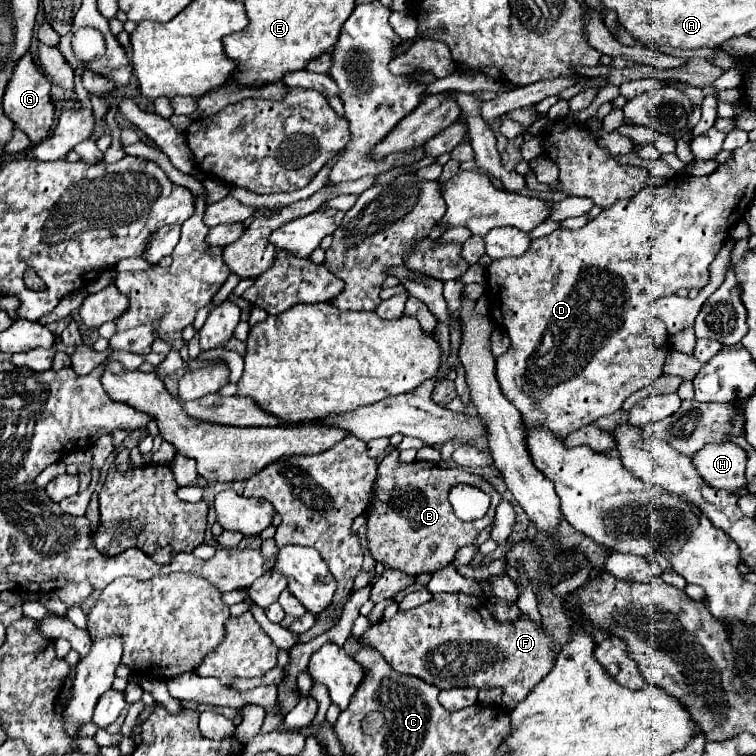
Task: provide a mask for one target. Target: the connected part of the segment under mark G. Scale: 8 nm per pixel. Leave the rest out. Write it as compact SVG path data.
M31 54L23 56L23 60L19 60L19 64L15 66L15 76L11 76L11 84L7 84L7 92L3 98L3 110L5 116L9 116L9 120L29 136L31 144L39 144L49 136L53 126L51 84L35 66Z

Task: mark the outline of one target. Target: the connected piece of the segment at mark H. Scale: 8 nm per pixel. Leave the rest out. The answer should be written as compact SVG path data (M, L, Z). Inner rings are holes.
M733 442L705 444L693 454L691 464L699 476L717 490L737 492L745 484L747 452Z

